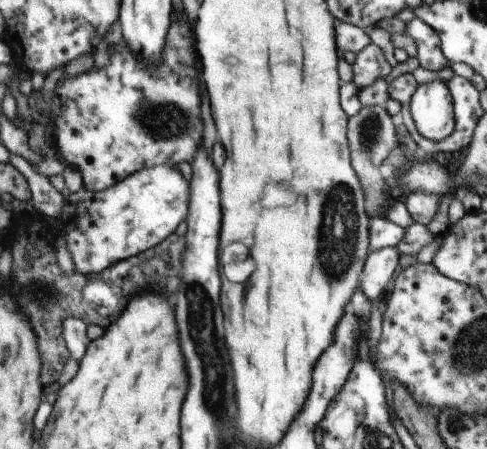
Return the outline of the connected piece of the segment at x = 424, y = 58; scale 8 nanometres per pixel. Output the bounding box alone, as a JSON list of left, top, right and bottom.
[404,19,450,71]

